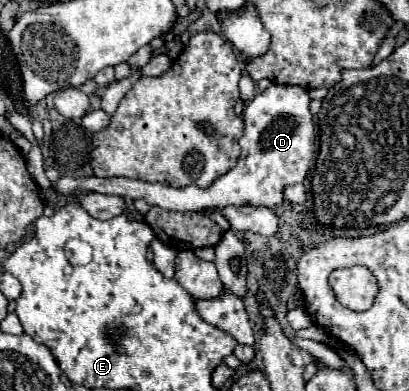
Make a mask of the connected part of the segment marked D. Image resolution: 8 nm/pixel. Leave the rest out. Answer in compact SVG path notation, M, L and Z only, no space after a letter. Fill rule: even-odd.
M274 83L264 93L258 93L242 113L244 135L238 141L242 153L238 157L236 167L230 169L226 175L218 177L210 187L188 185L176 189L170 185L136 181L136 179L100 179L100 177L86 177L86 179L62 177L54 187L64 195L74 193L76 189L84 189L84 191L120 195L130 199L144 199L148 205L156 205L164 211L180 211L180 213L186 211L202 213L206 209L222 209L228 205L236 205L236 207L252 205L252 207L276 209L286 201L284 189L300 181L306 181L318 157L318 145L316 145L318 133L308 105L310 105L310 97L308 97L308 89L304 87Z

